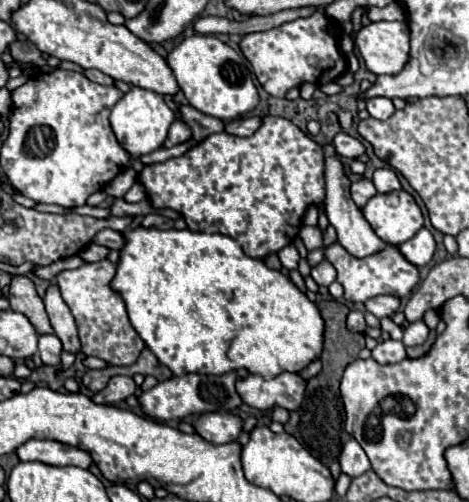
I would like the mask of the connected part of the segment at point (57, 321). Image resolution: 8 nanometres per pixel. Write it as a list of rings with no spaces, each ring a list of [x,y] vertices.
[[[51,285],[47,289],[47,295],[45,295],[43,301],[45,301],[45,309],[47,309],[47,315],[49,315],[51,327],[63,343],[63,351],[77,355],[81,351],[81,343],[79,343],[79,337],[77,337],[75,319],[73,319],[69,307],[65,305],[59,289],[55,285]]]

